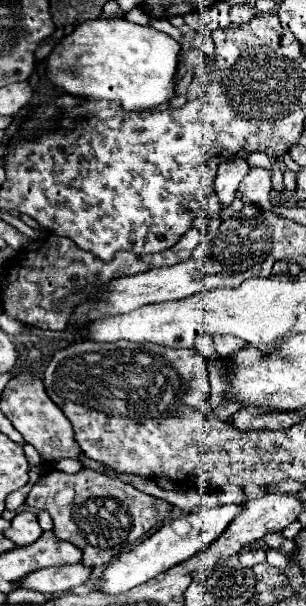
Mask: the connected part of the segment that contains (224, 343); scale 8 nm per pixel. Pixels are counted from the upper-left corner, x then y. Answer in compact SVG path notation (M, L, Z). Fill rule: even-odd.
M216 336L214 338L214 350L222 356L230 356L234 352L238 352L240 348L244 348L244 340L240 338L228 338L228 336Z

